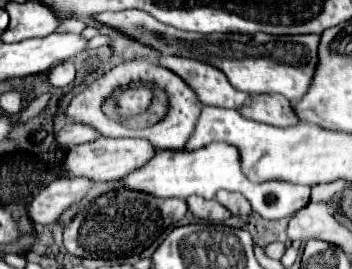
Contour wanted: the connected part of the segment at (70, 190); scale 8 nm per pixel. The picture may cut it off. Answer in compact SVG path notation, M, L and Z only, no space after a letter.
M57 178L27 206L29 220L33 224L53 224L67 206L73 206L87 194L91 184L93 182L87 178Z

